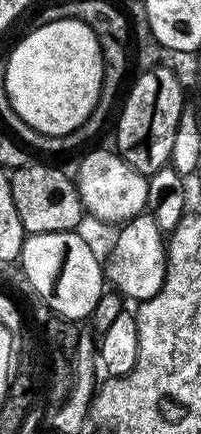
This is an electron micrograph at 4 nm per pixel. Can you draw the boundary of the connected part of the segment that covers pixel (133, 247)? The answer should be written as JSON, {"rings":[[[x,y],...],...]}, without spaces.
{"rings":[[[148,211],[141,212],[120,226],[113,249],[109,255],[111,263],[104,266],[106,280],[124,298],[142,303],[158,295],[165,283],[168,248],[165,233],[159,229],[155,217]]]}

